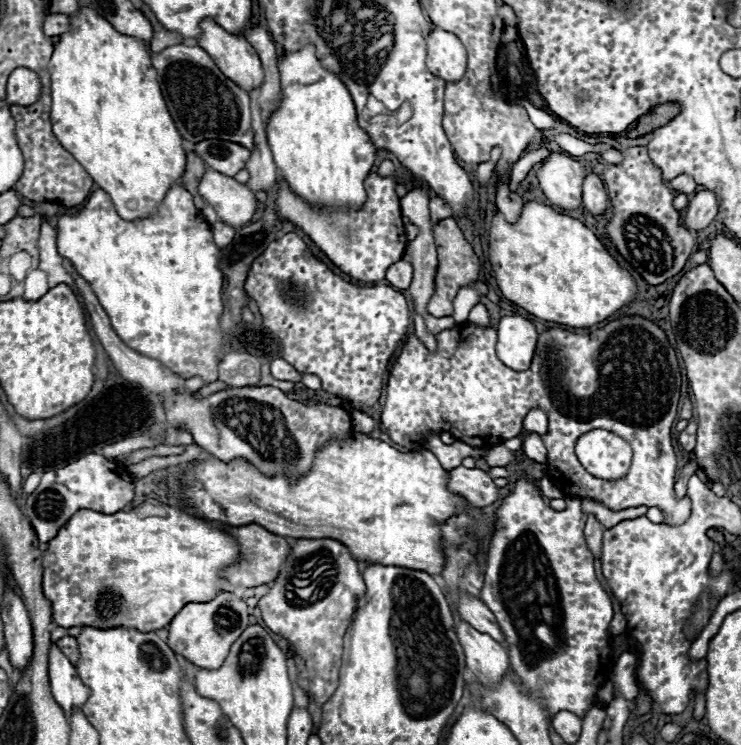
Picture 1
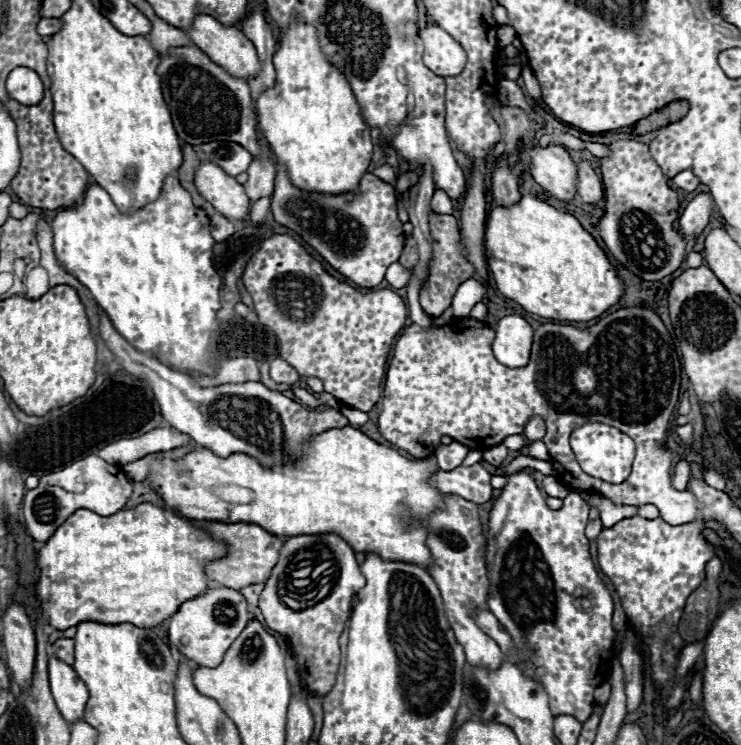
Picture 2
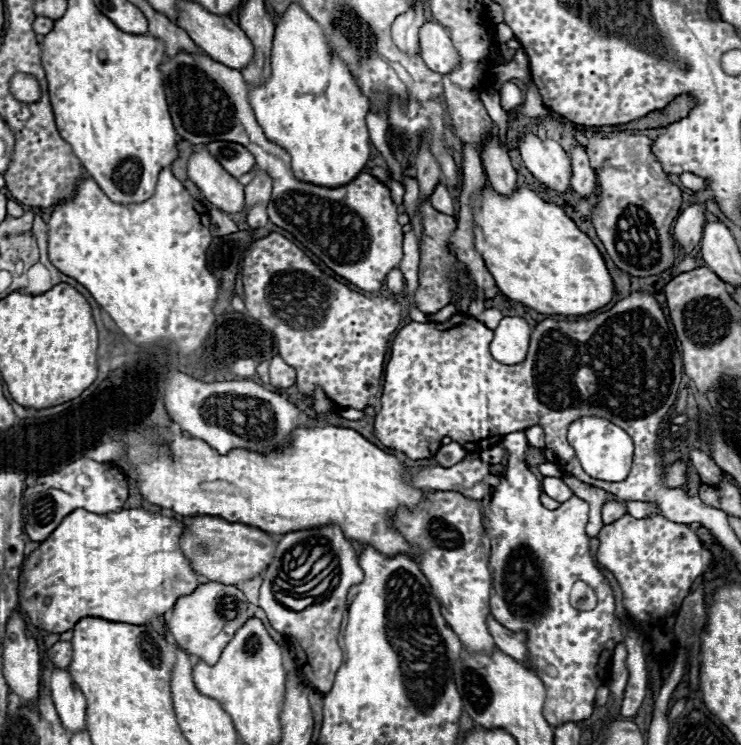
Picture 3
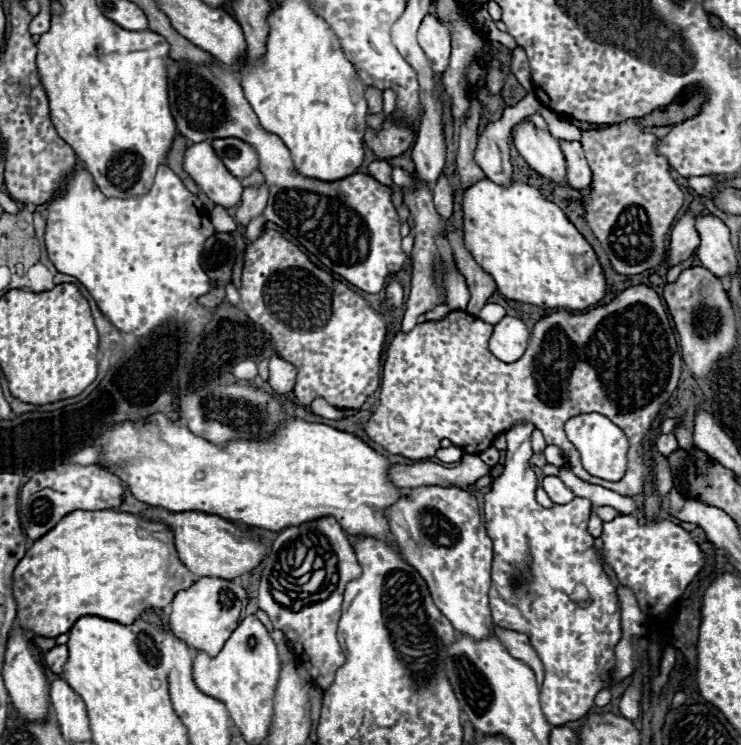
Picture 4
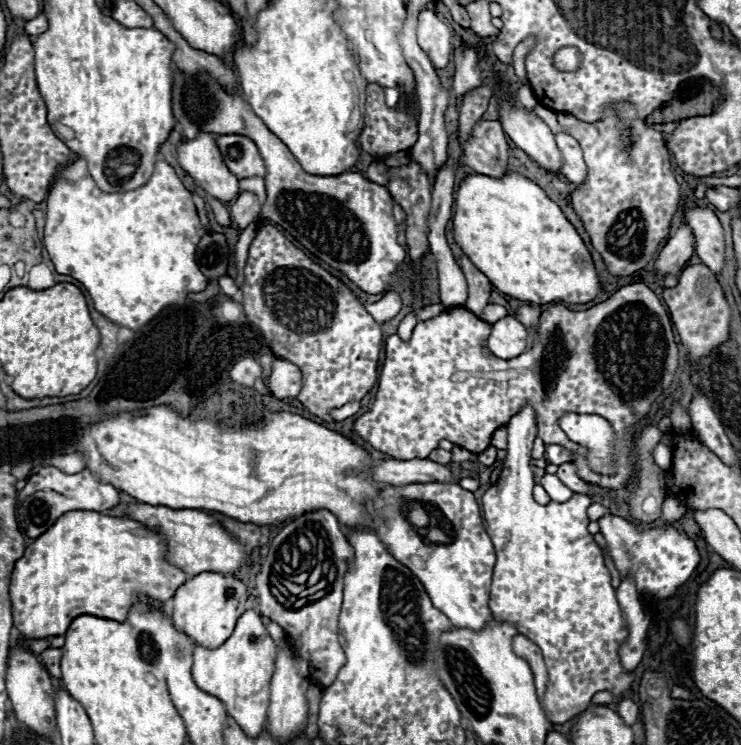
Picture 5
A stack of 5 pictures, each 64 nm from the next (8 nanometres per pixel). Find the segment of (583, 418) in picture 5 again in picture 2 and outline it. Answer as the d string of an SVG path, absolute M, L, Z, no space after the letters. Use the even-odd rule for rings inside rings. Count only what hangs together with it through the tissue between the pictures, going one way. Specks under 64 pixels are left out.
M600 422L582 424L582 426L574 428L574 432L570 436L570 446L586 474L608 480L608 482L618 482L618 484L630 476L630 468L632 468L632 460L634 460L634 440L630 436L626 436L624 432L620 432L618 428L600 424Z

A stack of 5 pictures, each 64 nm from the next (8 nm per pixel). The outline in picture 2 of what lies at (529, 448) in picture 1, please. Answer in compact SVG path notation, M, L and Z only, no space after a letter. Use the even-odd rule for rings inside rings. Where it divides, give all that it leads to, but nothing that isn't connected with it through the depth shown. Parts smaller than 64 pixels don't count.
M530 442L528 444L528 452L532 458L538 458L538 460L550 460L550 454L546 450L546 446L542 442Z

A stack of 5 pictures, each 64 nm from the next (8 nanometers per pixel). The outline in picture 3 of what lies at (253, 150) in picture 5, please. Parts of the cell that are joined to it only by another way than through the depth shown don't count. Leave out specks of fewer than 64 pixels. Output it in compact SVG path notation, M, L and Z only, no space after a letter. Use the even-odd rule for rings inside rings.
M216 140L216 142L210 142L206 148L234 178L240 178L242 174L250 172L256 164L252 152L248 152L242 144L236 144L236 142Z

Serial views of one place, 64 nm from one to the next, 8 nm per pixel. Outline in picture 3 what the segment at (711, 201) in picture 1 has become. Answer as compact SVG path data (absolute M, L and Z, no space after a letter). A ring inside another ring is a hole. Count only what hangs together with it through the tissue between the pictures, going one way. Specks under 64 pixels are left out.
M692 204L684 212L680 212L674 224L674 240L682 256L688 256L692 248L700 242L704 222L704 208L700 204Z

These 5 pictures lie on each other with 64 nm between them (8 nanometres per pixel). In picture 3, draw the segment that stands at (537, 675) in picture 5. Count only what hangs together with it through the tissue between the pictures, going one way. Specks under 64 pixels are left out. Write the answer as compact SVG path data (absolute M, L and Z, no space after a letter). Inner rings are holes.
M488 616L488 628L494 636L496 646L512 656L518 662L528 662L528 648L526 648L526 634L524 632L510 632L502 624L498 624L492 616Z

